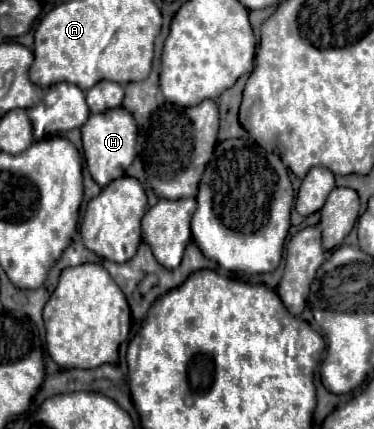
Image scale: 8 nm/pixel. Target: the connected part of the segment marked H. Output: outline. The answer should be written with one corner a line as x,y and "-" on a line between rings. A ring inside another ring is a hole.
112,108
108,112
90,114
86,124
82,126
82,144
84,144
84,158
88,164
88,170
96,184
106,186
112,180
124,176
126,168
132,164
136,156
136,122
132,114
124,108

